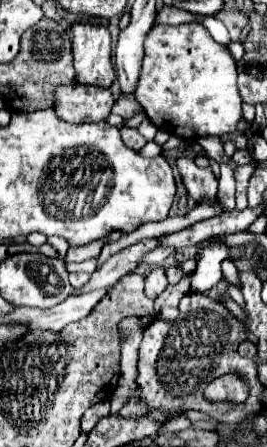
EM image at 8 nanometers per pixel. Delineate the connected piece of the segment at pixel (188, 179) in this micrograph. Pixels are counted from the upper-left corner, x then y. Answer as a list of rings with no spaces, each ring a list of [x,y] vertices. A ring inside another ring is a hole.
[[[179,157],[177,169],[183,177],[183,183],[189,191],[189,195],[199,203],[203,197],[215,199],[217,197],[217,177],[213,175],[213,169],[201,169],[195,165],[193,157]]]

